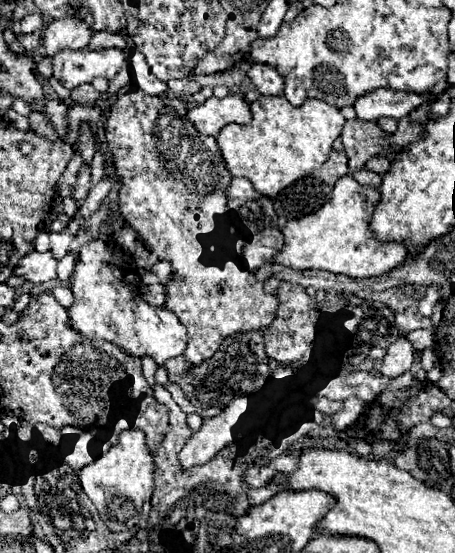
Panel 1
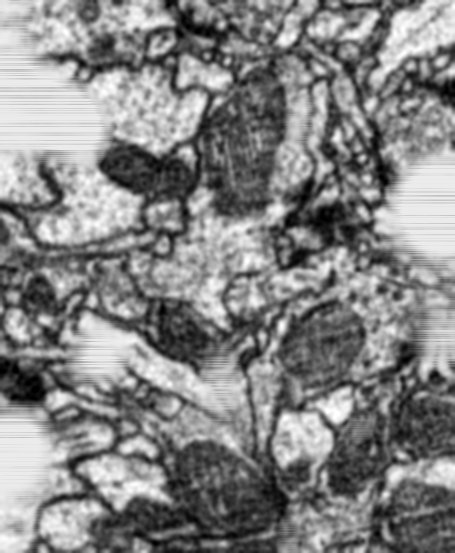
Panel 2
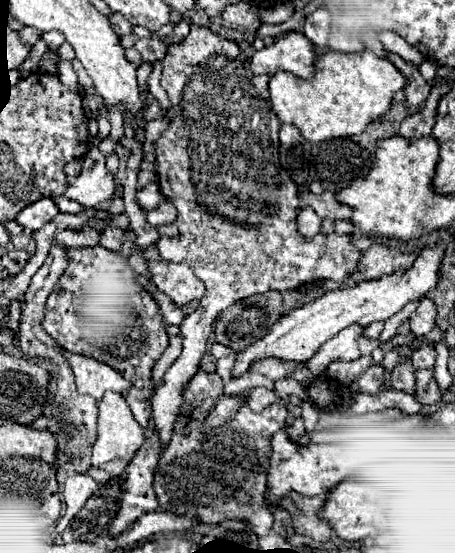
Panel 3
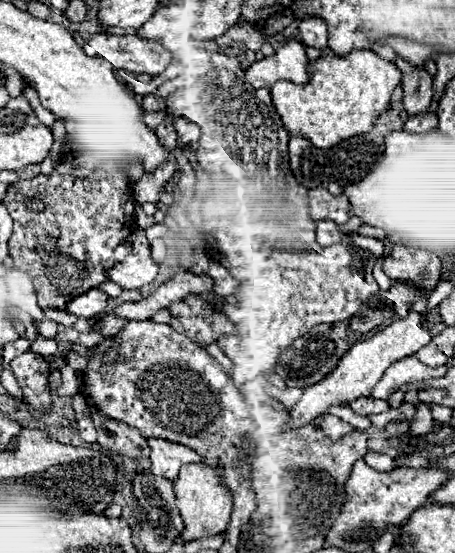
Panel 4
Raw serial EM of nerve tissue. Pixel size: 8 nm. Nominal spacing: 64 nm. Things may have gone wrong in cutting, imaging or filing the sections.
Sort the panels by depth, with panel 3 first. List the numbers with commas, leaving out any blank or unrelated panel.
3, 4, 2, 1

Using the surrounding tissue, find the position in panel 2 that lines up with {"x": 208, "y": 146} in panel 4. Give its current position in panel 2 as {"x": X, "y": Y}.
{"x": 302, "y": 97}

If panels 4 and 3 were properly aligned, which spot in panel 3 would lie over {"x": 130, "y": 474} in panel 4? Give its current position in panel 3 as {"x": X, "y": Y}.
{"x": 51, "y": 392}

